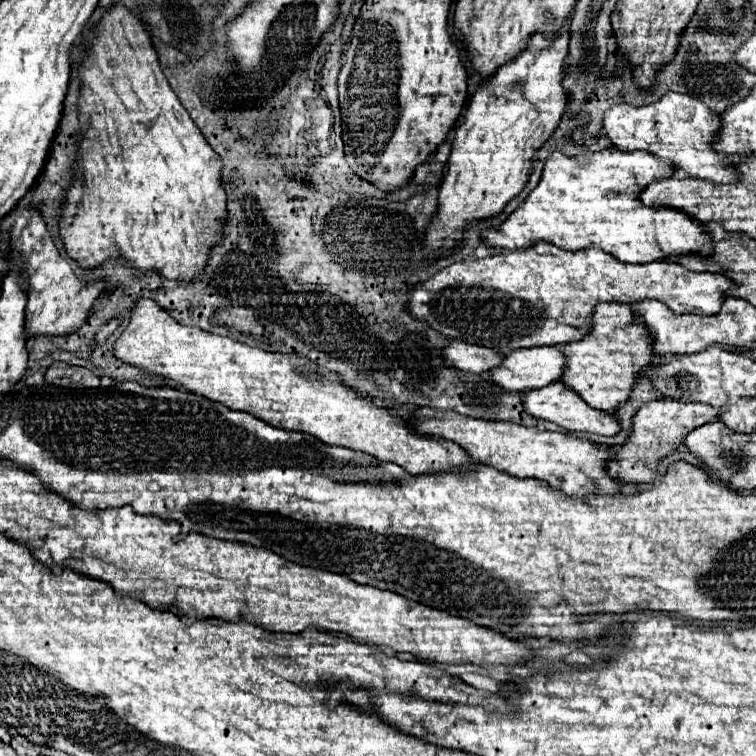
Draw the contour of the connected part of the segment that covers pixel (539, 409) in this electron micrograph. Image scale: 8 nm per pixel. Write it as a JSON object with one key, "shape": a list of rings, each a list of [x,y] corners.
{"shape":[[[559,381],[547,385],[547,387],[531,389],[531,391],[523,393],[523,403],[525,403],[525,411],[529,415],[533,415],[537,419],[545,419],[545,421],[557,423],[557,425],[561,425],[563,429],[569,429],[569,431],[597,433],[597,435],[615,435],[619,431],[619,423],[617,423],[617,419],[615,419],[613,413],[591,409],[577,393],[573,393],[571,389],[567,389]]]}

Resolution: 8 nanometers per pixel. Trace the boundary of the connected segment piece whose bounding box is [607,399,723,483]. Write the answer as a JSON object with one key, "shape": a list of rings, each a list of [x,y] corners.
{"shape":[[[659,399],[649,401],[639,407],[633,415],[633,429],[629,439],[613,451],[613,459],[607,463],[607,473],[615,481],[623,483],[651,483],[655,479],[657,461],[675,451],[677,445],[683,443],[685,435],[695,427],[717,419],[723,409],[715,409],[701,403],[685,403],[677,399]]]}

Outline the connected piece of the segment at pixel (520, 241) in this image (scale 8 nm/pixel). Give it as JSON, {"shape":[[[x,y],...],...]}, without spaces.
{"shape":[[[615,147],[595,151],[595,153],[581,153],[575,157],[569,157],[561,151],[553,151],[547,161],[545,169],[541,173],[541,179],[537,187],[529,193],[529,197],[515,209],[499,229],[487,229],[481,233],[481,241],[499,247],[499,249],[521,249],[531,247],[535,241],[543,239],[549,243],[555,243],[563,249],[583,249],[583,247],[599,247],[605,253],[613,255],[615,259],[621,259],[625,263],[649,263],[649,261],[663,261],[673,255],[685,255],[685,253],[701,253],[709,255],[711,239],[703,231],[701,223],[693,217],[687,217],[681,211],[673,211],[667,207],[645,207],[639,201],[641,189],[645,189],[655,179],[665,179],[673,175],[673,165],[669,165],[663,159],[657,159],[655,155],[645,155],[645,151],[629,151],[623,153]]]}

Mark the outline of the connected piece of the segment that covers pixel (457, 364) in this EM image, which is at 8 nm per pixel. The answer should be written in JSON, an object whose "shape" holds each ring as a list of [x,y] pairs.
{"shape":[[[451,341],[445,351],[445,365],[459,369],[459,371],[469,371],[469,373],[487,373],[491,367],[497,367],[501,361],[501,355],[489,347],[479,347],[479,345],[469,345],[465,341]]]}

